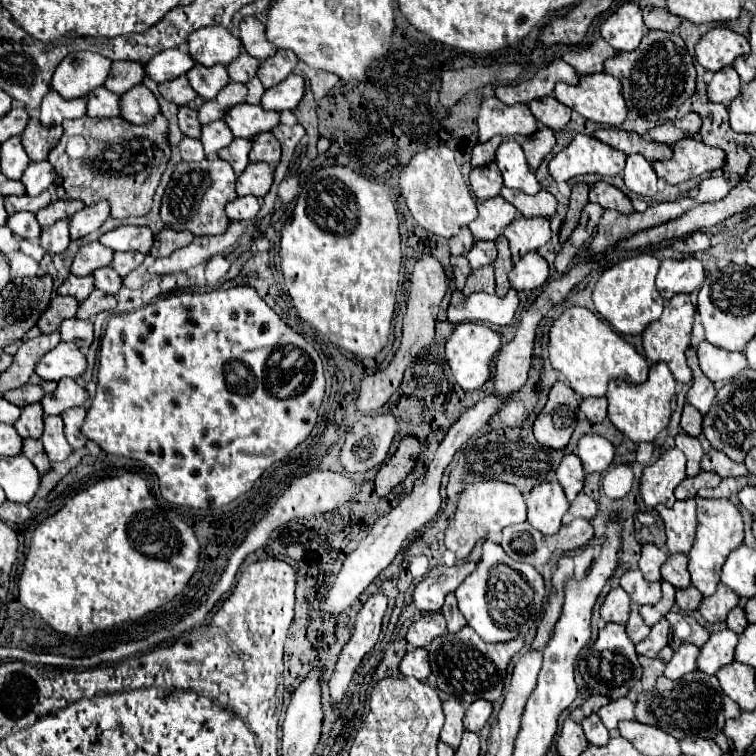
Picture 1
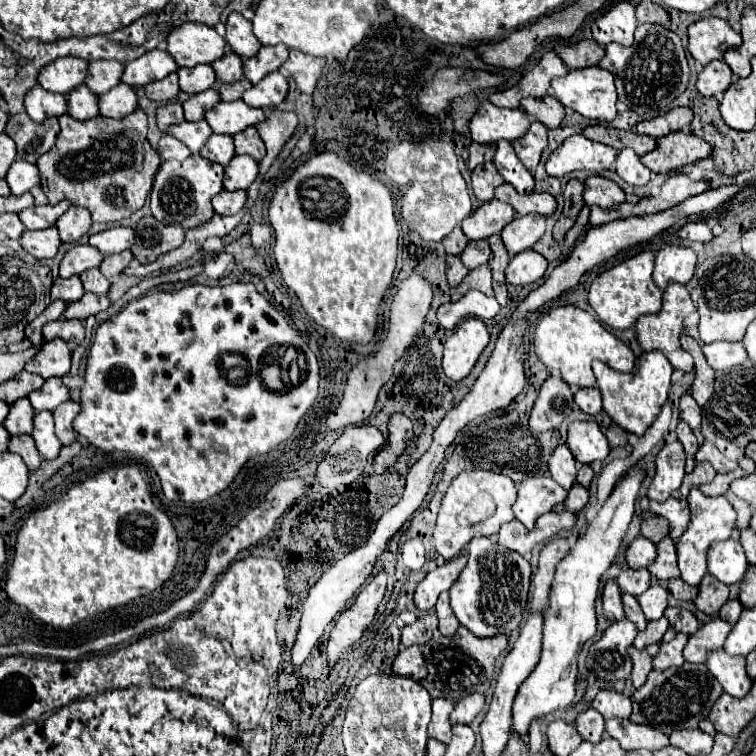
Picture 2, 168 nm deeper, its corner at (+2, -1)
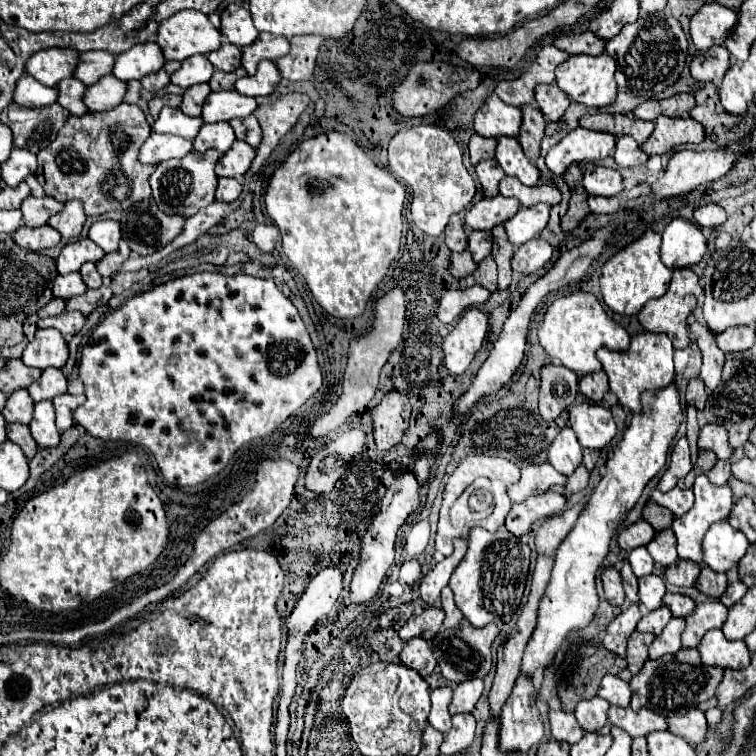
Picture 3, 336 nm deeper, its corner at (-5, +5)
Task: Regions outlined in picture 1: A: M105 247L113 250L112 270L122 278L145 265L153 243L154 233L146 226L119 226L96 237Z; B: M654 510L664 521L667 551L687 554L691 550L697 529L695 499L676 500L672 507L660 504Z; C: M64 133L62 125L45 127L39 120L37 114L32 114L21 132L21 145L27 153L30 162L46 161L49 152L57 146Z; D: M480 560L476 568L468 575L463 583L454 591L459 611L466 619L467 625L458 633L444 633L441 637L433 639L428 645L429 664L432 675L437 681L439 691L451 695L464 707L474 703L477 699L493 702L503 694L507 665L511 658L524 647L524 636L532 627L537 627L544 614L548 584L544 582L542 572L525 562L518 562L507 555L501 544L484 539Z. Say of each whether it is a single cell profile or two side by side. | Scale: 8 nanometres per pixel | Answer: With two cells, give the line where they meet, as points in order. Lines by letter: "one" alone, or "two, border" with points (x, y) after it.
A: two, border (114, 252), (138, 250), (147, 257)
B: one
C: one
D: two, border (467, 625), (485, 641), (489, 642), (501, 642), (514, 638), (519, 634), (523, 636)

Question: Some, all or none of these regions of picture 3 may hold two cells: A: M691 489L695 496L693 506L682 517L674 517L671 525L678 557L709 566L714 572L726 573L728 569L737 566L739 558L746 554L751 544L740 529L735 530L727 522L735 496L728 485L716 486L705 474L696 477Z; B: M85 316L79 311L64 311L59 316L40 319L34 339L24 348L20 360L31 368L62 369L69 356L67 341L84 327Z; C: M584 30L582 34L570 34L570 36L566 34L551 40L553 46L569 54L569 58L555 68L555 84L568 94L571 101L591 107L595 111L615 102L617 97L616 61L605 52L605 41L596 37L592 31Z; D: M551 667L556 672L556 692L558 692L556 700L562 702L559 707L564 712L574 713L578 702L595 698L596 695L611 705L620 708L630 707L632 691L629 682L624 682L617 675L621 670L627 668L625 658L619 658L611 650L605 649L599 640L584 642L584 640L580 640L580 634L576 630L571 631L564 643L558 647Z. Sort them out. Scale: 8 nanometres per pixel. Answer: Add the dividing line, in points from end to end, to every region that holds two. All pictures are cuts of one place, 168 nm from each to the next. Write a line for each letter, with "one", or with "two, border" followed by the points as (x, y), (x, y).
A: two, border (726, 520), (716, 521), (705, 532), (700, 545), (703, 564)
B: two, border (37, 329), (53, 327), (67, 340)
C: two, border (604, 52), (597, 55), (588, 53), (569, 55)
D: two, border (616, 675), (614, 673), (607, 673), (600, 680), (596, 690), (597, 694)

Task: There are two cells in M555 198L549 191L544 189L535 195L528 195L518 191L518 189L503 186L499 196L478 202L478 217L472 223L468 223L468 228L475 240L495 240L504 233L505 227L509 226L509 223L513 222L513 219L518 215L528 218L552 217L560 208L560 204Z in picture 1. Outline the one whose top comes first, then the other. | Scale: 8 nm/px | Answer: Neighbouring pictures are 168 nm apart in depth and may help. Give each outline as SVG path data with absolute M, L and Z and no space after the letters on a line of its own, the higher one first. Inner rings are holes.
M504 187L501 189L501 197L511 203L520 216L549 218L556 214L560 208L556 197L549 191L541 190L535 195L528 195L518 189Z
M499 194L478 202L478 217L468 223L468 228L475 240L495 240L518 215L517 209Z

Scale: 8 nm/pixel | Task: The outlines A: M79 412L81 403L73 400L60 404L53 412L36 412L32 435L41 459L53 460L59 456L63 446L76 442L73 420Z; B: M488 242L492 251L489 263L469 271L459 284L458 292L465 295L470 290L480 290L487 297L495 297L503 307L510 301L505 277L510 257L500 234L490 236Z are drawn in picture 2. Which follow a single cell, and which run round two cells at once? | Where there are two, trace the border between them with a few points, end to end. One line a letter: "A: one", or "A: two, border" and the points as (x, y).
A: two, border (52, 412), (54, 431), (56, 437), (63, 445)
B: two, border (488, 264), (491, 280), (494, 296)

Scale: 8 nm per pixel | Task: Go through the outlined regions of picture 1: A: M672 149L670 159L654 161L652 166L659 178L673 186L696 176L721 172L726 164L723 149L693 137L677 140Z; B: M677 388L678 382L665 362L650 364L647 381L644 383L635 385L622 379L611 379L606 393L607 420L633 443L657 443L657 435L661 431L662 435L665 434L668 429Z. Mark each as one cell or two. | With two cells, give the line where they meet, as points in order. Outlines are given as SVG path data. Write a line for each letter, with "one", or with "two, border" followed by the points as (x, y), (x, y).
A: one
B: one

